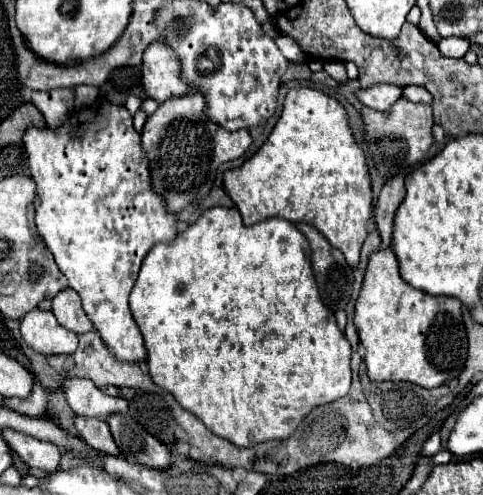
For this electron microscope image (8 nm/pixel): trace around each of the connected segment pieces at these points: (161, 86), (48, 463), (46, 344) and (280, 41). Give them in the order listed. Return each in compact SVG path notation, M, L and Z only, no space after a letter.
M162 41L152 43L144 51L142 61L142 85L150 99L164 103L170 97L182 97L188 93L188 85L180 79L180 65L176 53Z
M4 431L2 437L10 445L10 449L16 451L22 457L22 461L28 467L36 467L36 469L42 469L42 471L48 471L48 473L58 469L62 453L56 445L38 441L34 437L22 435L18 431Z
M32 309L20 321L20 331L26 345L42 355L70 355L78 347L78 335L66 331L52 311Z
M278 35L274 41L276 41L278 49L282 51L282 55L284 55L288 61L304 61L304 59L306 59L306 55L300 51L300 47L298 47L292 39L288 39L288 37L284 37L284 35Z

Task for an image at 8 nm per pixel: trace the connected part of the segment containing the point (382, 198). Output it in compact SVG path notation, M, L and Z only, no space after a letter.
M394 175L394 179L388 179L378 195L376 201L376 211L374 211L374 219L382 237L384 247L390 245L390 233L392 233L392 221L394 221L394 213L398 209L398 205L402 203L406 195L404 189L404 177L402 175Z

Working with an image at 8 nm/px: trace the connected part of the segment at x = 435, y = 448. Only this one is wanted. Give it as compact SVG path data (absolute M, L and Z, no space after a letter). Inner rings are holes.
M436 432L429 437L424 443L419 458L423 456L433 456L441 450L441 435L440 432Z

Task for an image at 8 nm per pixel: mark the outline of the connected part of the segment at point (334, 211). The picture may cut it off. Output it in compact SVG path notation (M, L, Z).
M290 89L284 99L282 117L272 129L268 141L242 167L224 173L224 189L236 203L246 225L260 223L268 217L314 225L332 247L340 249L350 265L358 265L360 247L368 235L368 219L372 213L372 179L366 155L354 139L346 109L330 95L318 89Z

